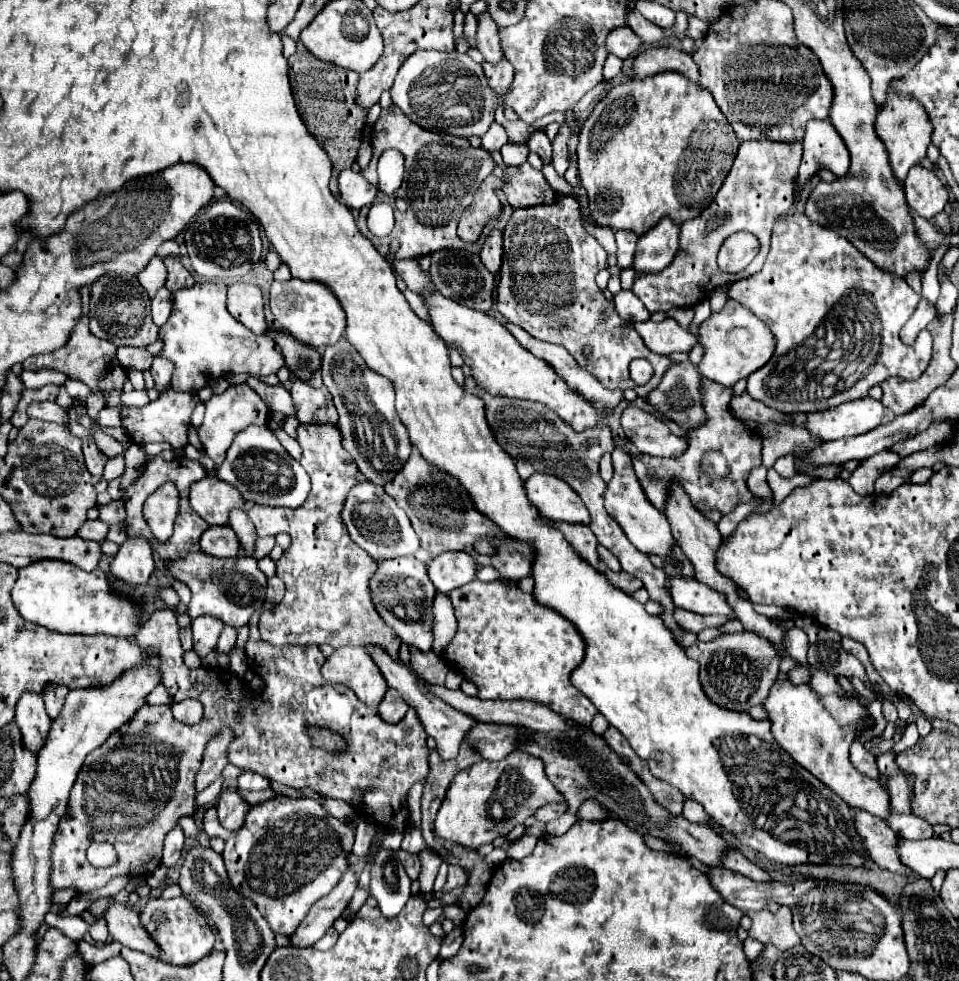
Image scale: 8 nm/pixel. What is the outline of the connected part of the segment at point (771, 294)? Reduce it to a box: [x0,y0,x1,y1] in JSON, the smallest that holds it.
[728,212,932,414]

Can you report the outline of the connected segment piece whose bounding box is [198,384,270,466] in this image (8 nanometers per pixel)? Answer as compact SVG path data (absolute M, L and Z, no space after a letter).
M248 384L228 386L226 392L212 396L208 402L204 402L204 406L206 406L206 414L204 414L204 422L198 430L198 436L204 444L204 452L216 462L216 466L222 464L222 460L226 456L226 448L230 448L236 432L240 432L252 424L264 426L264 424L268 424L268 416L270 416L270 410L264 404L264 400Z

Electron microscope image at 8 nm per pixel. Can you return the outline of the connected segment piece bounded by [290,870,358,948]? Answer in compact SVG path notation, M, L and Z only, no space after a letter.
M346 870L344 876L340 878L338 886L310 908L310 914L300 924L298 932L294 932L290 936L290 944L298 946L298 948L314 946L314 942L320 940L328 932L328 928L334 924L334 920L342 916L342 912L346 910L348 902L354 896L356 886L358 886L358 874L354 870Z

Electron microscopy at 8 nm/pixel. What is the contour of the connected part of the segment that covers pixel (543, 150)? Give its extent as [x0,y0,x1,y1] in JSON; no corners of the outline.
[528,130,552,162]

